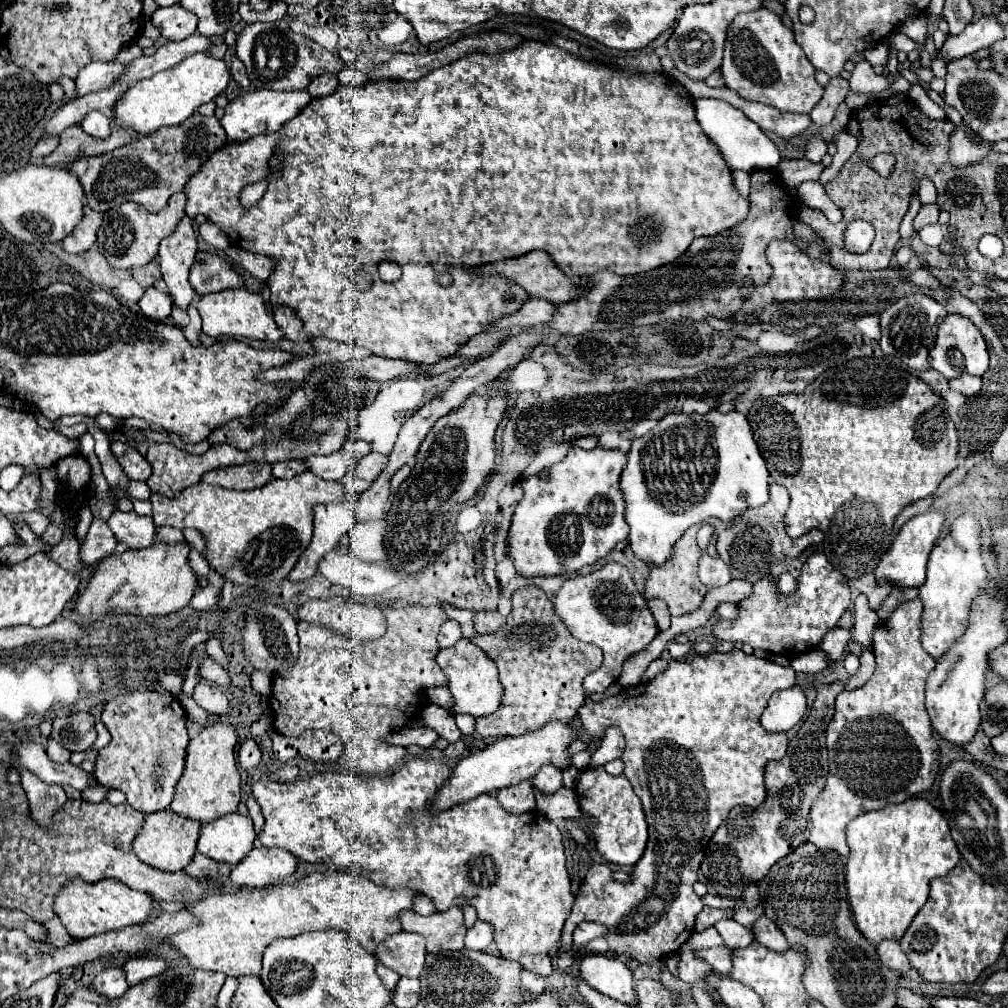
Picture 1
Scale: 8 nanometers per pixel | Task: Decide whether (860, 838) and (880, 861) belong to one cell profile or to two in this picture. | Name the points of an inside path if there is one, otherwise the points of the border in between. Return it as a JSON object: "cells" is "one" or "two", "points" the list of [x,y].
{"cells":"one","points":[[870,848]]}

